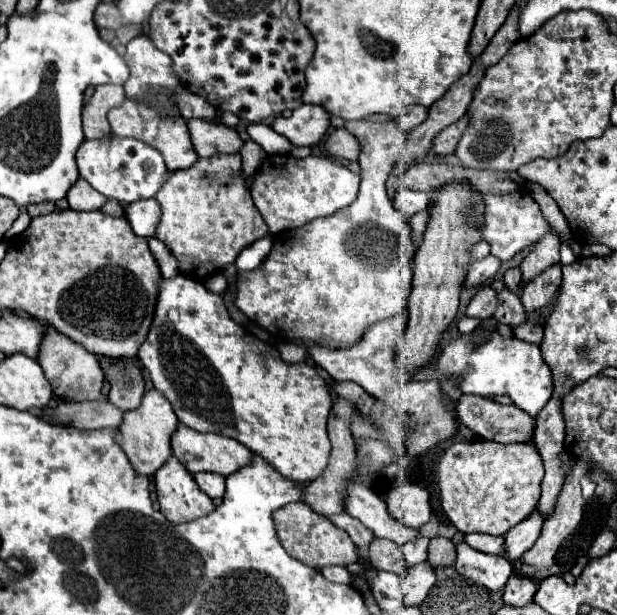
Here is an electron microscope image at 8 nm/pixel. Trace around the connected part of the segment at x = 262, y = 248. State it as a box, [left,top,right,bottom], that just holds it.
[236,238,272,272]

